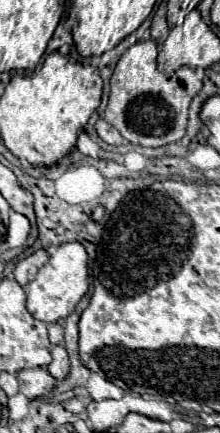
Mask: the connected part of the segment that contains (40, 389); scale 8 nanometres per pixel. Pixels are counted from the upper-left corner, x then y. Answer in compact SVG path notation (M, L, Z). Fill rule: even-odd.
M35 367L35 369L21 369L17 373L19 379L19 389L23 395L29 399L37 399L47 395L57 387L57 379L45 369L45 367Z

